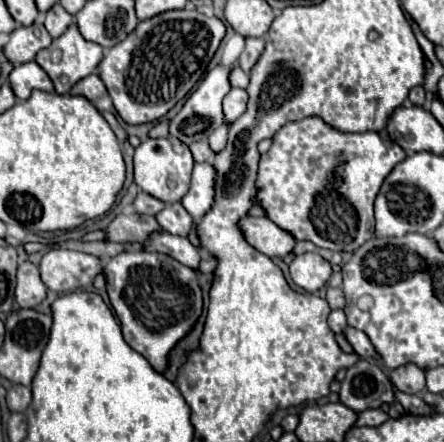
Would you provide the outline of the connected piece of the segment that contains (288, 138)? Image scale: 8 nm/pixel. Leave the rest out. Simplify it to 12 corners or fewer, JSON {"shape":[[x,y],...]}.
{"shape":[[290,121],[254,203],[296,241],[354,253],[406,151]]}

